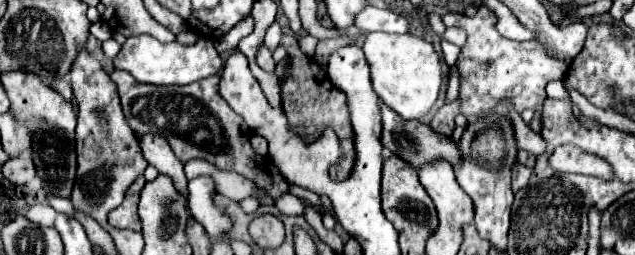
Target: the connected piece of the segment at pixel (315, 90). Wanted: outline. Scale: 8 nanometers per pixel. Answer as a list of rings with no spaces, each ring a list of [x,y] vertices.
[[[283,34],[281,38],[281,46],[287,50],[287,58],[289,58],[289,66],[287,66],[287,74],[281,80],[281,102],[283,102],[283,112],[291,124],[293,130],[325,130],[327,126],[333,128],[333,132],[337,134],[343,154],[339,158],[337,164],[333,164],[329,168],[329,176],[333,180],[345,180],[353,168],[353,128],[349,124],[349,112],[345,108],[345,94],[341,90],[337,90],[331,80],[327,78],[327,74],[323,72],[323,68],[309,56],[305,56],[299,50],[297,38],[293,34]]]

